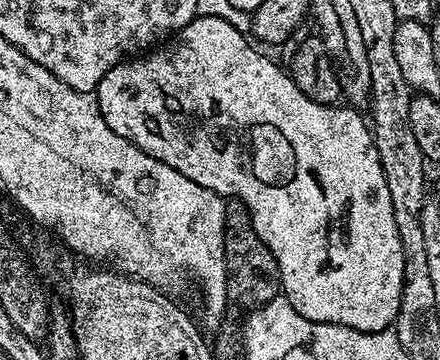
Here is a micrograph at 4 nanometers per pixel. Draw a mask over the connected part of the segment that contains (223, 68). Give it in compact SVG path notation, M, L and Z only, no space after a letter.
M197 16L189 21L173 39L159 44L153 51L133 59L122 61L104 79L100 79L96 90L98 110L124 139L128 139L138 149L143 149L157 161L163 161L168 167L180 171L192 183L200 183L208 191L218 194L223 199L237 199L248 207L252 227L256 227L256 235L264 239L268 251L278 264L282 293L285 300L296 307L300 315L309 321L319 321L320 324L338 324L354 328L360 332L379 333L391 328L397 322L400 311L400 295L404 287L404 247L400 243L400 231L396 231L396 215L392 215L392 198L388 196L388 182L384 180L384 167L380 163L380 155L376 151L374 134L367 118L361 117L359 110L354 107L341 109L341 104L325 105L316 103L296 87L289 72L282 69L270 57L265 57L258 49L250 46L251 38L240 32L232 23L215 17Z

